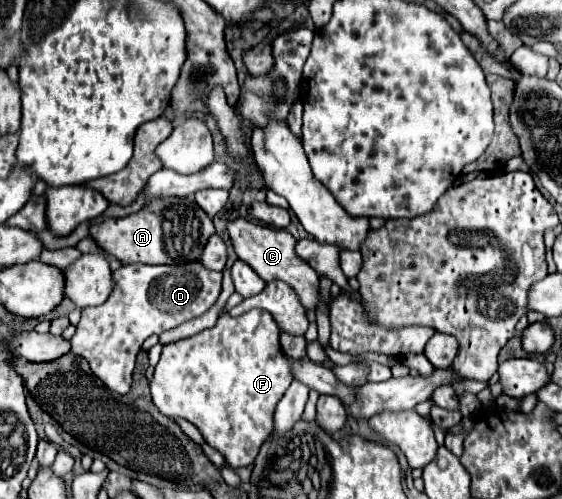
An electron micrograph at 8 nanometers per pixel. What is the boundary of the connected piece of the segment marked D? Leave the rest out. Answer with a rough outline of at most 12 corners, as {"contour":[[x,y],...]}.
{"contour":[[123,265],[77,331],[91,371],[131,389],[135,357],[207,313],[221,273]]}

